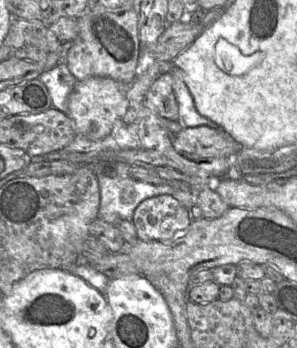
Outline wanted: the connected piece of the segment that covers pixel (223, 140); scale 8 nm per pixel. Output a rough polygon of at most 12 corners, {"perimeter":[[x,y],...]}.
{"perimeter":[[209,126],[184,127],[175,149],[187,158],[236,158],[242,147]]}

